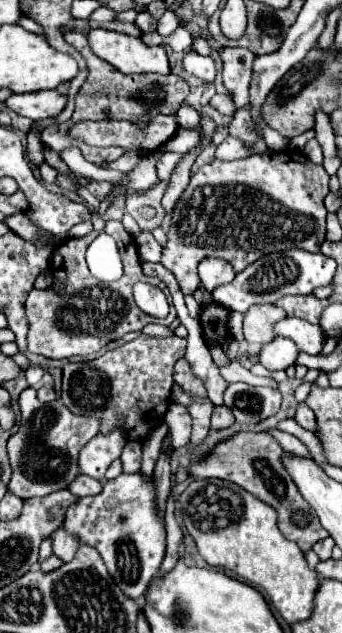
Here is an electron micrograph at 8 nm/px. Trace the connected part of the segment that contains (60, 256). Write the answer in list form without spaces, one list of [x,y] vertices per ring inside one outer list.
[[[107,221],[103,227],[103,233],[109,233],[117,241],[121,261],[125,267],[123,277],[115,283],[103,283],[103,281],[97,281],[89,273],[89,267],[85,261],[85,251],[89,247],[89,243],[99,235],[99,231],[93,231],[79,239],[61,241],[53,251],[53,255],[51,255],[53,259],[49,265],[55,285],[49,289],[33,289],[25,303],[25,313],[27,313],[27,321],[29,321],[27,341],[29,341],[31,353],[37,353],[37,355],[43,355],[49,359],[69,359],[73,355],[87,355],[87,353],[99,351],[109,341],[121,339],[129,331],[141,331],[147,323],[159,323],[159,325],[167,327],[177,317],[173,307],[165,319],[151,317],[137,307],[137,303],[133,299],[133,285],[139,279],[145,283],[157,285],[165,295],[169,293],[169,289],[163,281],[159,281],[155,277],[145,277],[141,273],[141,259],[139,259],[135,241],[119,221]]]

